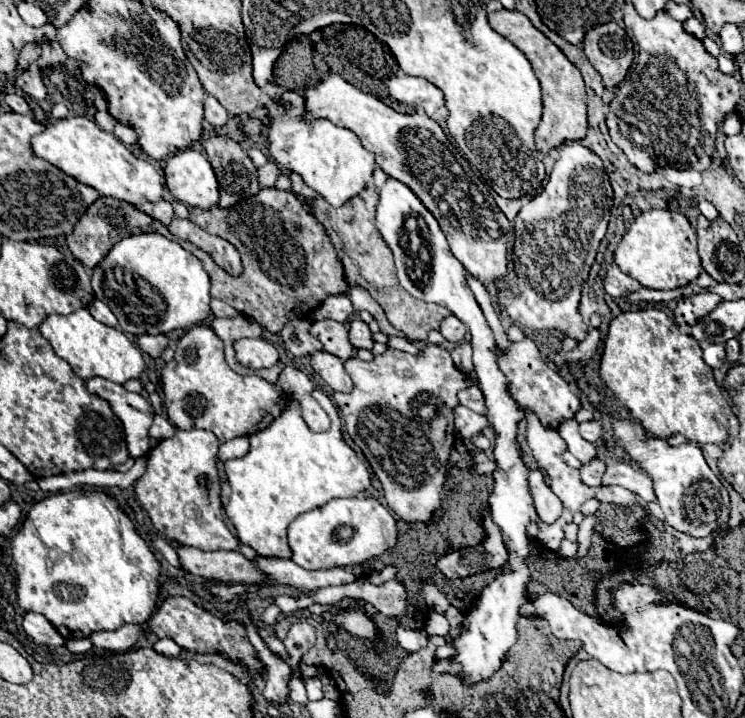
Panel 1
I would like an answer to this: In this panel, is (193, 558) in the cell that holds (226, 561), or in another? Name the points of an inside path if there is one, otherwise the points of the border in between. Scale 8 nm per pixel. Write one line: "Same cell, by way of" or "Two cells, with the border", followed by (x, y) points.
Same cell, by way of (209, 564)

